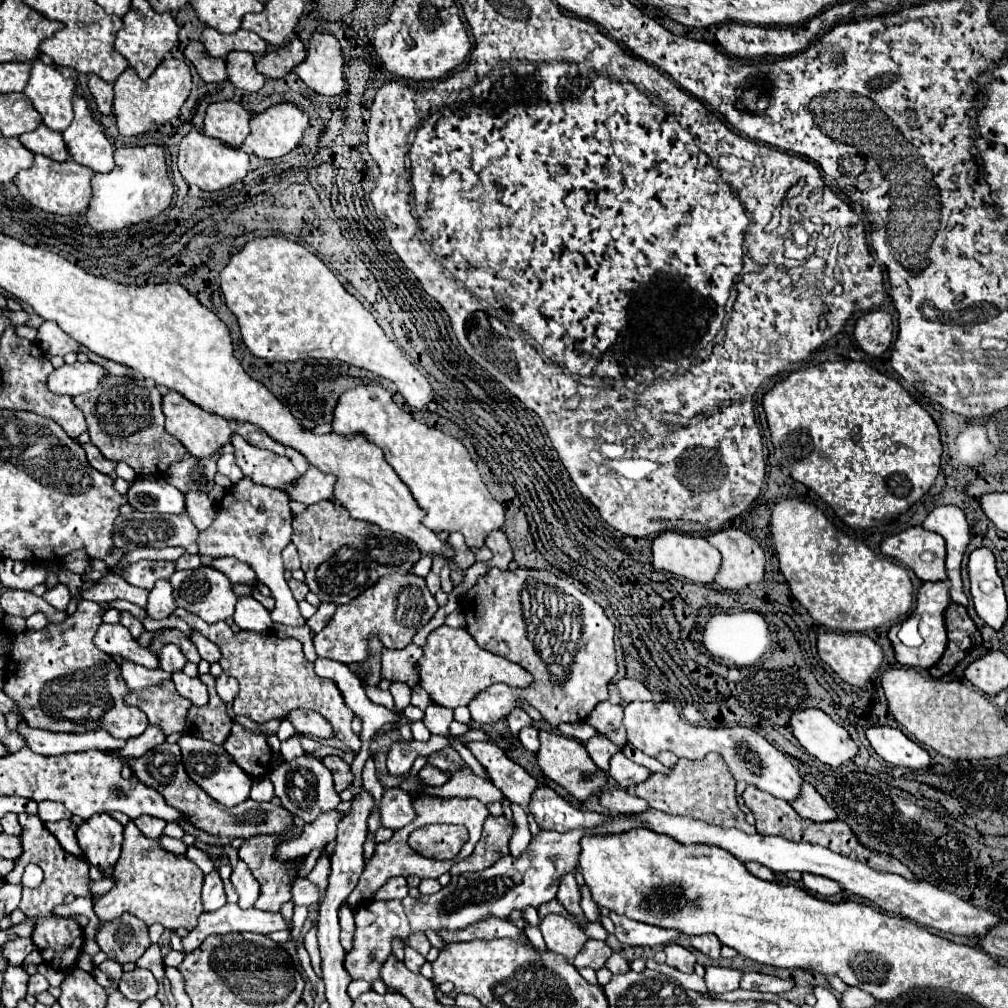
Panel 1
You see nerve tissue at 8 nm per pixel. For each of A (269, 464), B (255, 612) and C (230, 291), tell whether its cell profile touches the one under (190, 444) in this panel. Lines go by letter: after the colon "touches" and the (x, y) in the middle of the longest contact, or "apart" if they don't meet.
A: touches (229, 441)
B: apart
C: apart

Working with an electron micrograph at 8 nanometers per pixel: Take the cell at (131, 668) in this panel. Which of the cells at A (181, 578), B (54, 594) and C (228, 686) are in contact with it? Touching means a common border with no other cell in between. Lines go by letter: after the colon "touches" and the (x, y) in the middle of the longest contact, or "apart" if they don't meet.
A: apart
B: apart
C: apart

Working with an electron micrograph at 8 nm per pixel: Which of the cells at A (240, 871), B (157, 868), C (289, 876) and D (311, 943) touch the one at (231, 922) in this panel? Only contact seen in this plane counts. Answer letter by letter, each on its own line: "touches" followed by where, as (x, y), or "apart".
A: touches (244, 908)
B: touches (198, 921)
C: touches (265, 910)
D: apart

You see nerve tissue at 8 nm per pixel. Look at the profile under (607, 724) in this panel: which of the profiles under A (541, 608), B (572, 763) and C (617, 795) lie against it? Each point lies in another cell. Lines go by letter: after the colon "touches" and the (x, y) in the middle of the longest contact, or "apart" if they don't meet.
A: touches (594, 708)
B: apart
C: apart

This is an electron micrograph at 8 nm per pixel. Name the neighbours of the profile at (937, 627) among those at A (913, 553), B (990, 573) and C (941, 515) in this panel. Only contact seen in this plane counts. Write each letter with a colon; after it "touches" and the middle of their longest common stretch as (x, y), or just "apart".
A: touches (935, 580)
B: apart
C: touches (948, 591)

